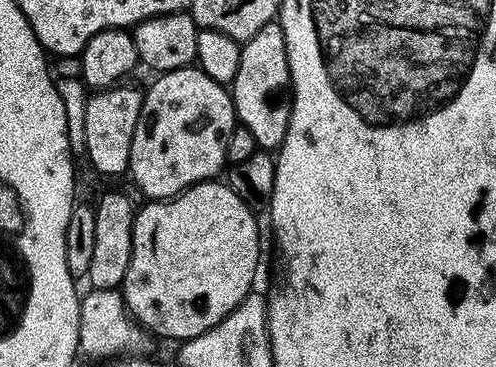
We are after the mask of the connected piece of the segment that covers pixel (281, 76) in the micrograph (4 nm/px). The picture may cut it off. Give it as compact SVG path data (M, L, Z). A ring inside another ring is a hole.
M275 21L264 25L256 37L242 44L240 69L232 84L234 113L239 124L246 126L246 131L262 149L277 149L282 145L282 138L288 129L292 88L288 69L288 49L282 36L282 24Z

